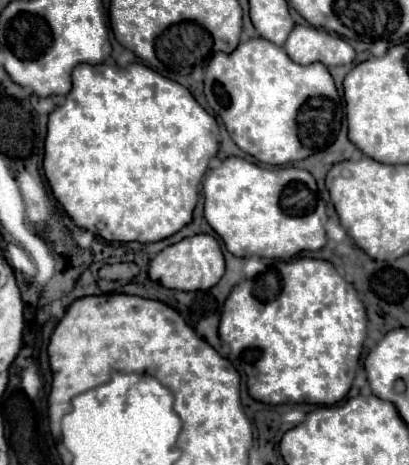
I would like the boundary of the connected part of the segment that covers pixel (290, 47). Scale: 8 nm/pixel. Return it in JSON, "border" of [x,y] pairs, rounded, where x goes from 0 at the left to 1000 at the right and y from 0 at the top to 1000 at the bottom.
{"border":[[[721,54],[692,105],[731,140],[780,131],[795,144],[819,144],[853,140],[868,127],[868,105],[848,88],[760,54]]]}

